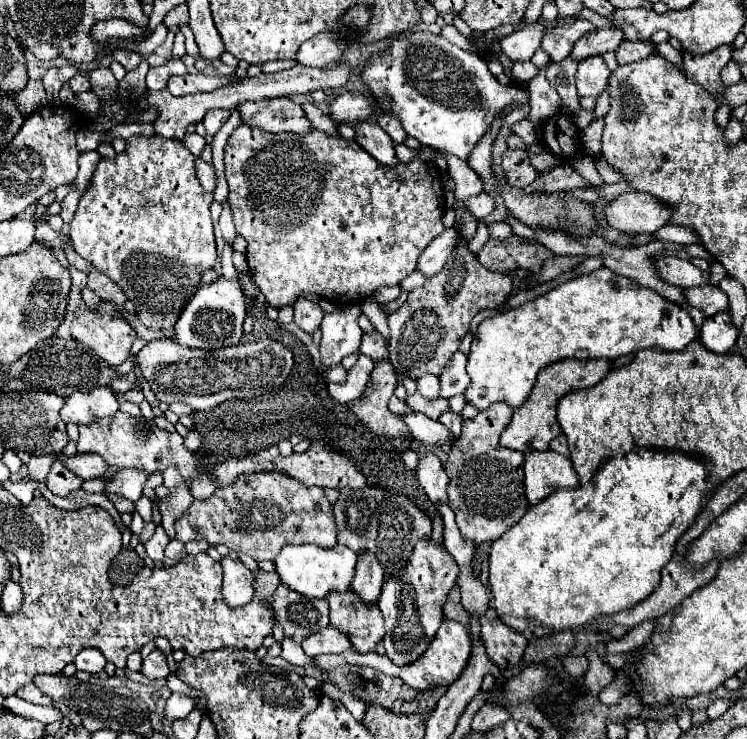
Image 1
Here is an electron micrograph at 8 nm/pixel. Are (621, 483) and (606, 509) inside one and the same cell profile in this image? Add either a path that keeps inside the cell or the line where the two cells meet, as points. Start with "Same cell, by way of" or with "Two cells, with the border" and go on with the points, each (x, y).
Same cell, by way of (624, 502)

